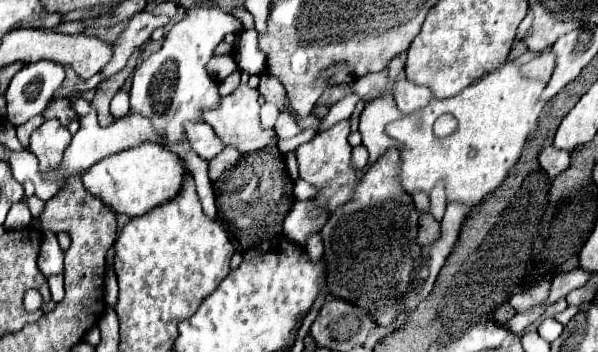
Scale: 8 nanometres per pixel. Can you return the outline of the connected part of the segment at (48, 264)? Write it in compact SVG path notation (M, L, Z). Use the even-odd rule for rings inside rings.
M45 232L43 244L41 244L41 254L39 254L39 266L45 276L53 274L63 274L63 250L59 248L57 236L53 232Z

